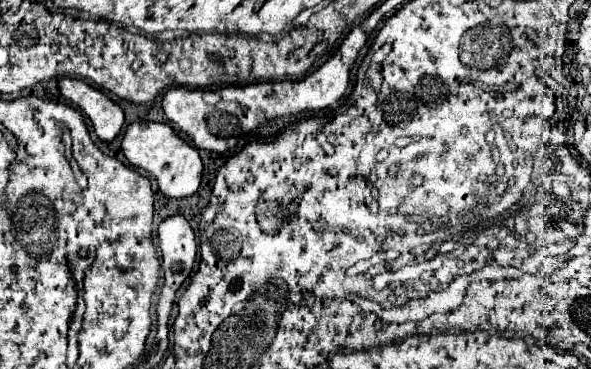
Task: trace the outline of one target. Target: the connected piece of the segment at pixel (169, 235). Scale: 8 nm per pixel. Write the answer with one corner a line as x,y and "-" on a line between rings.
172,215
158,225
160,239
160,267
164,271
164,285
156,303
158,317
170,317
172,301
178,287
188,277
196,259
194,231
184,215

